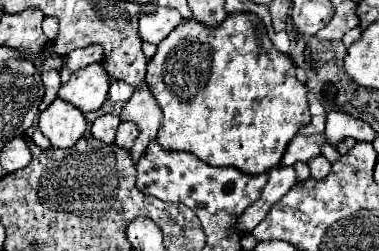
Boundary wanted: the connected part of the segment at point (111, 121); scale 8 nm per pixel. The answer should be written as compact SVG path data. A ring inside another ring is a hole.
M104 114L100 118L94 120L90 132L94 138L102 140L104 144L112 144L114 142L114 136L116 136L116 128L120 124L120 118L114 116L114 114Z

